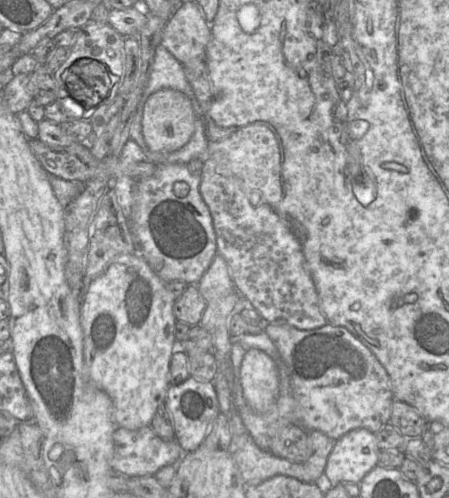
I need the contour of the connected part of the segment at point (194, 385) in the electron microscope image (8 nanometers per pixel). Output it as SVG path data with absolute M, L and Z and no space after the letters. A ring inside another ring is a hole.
M190 376L183 383L169 387L165 403L174 422L175 439L181 448L186 453L199 448L220 413L213 382L199 381Z

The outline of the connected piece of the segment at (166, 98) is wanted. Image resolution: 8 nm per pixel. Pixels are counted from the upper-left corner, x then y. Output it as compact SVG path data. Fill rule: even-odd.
M175 89L154 92L144 106L142 120L143 137L153 152L174 152L188 143L194 133L196 114L187 95Z

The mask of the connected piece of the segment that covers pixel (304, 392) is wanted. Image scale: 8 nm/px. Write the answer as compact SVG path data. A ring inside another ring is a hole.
M327 323L323 327L317 329L301 330L290 325L269 324L264 331L278 350L288 369L293 397L297 404L297 420L305 429L307 429L308 431L321 431L333 440L337 440L347 432L357 428L364 428L373 433L377 433L388 422L390 422L390 417L392 414L392 404L394 401L394 393L392 390L390 376L385 367L374 355L374 353L347 328Z

